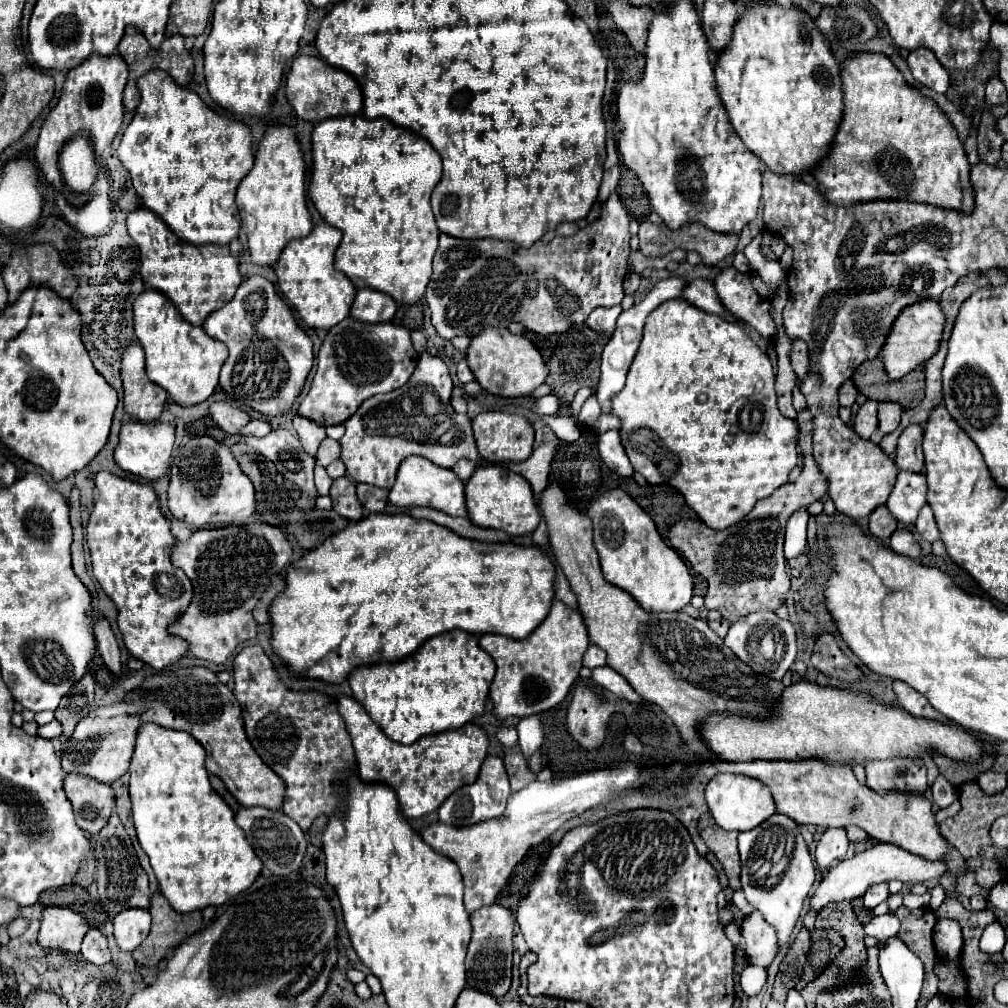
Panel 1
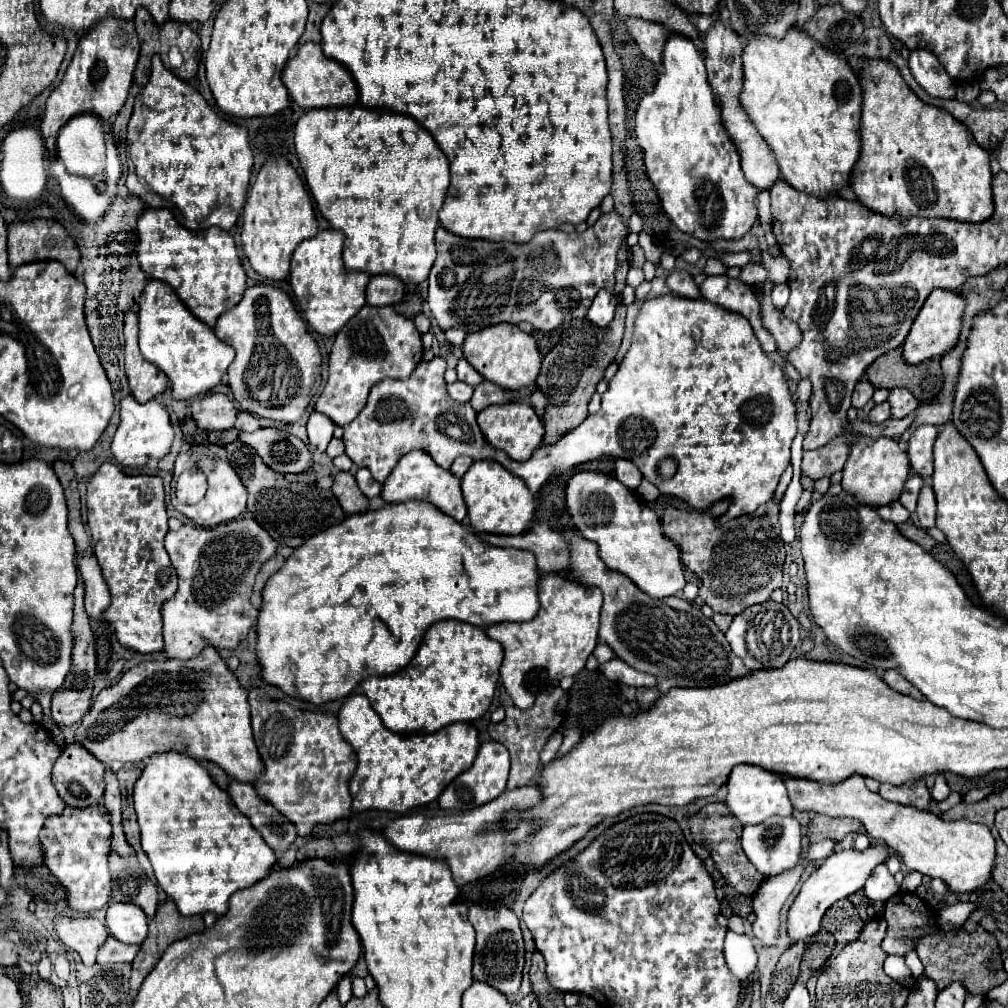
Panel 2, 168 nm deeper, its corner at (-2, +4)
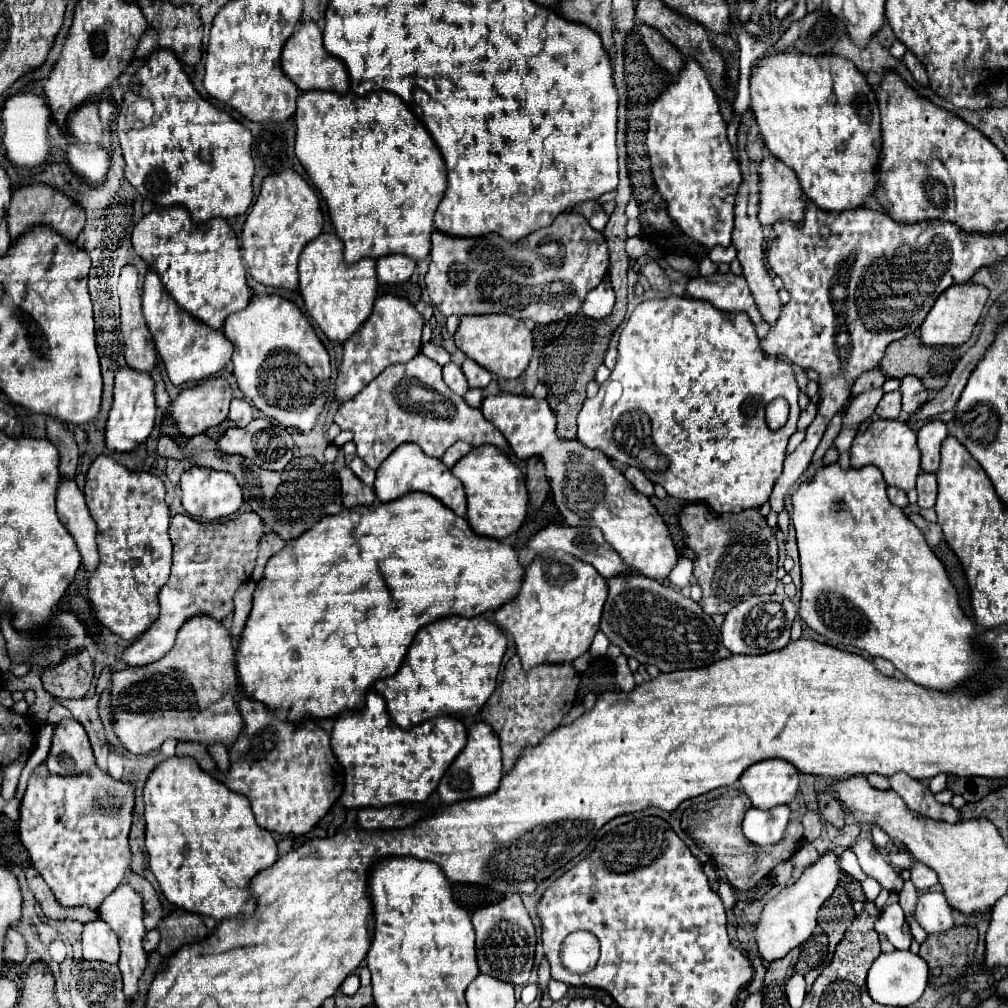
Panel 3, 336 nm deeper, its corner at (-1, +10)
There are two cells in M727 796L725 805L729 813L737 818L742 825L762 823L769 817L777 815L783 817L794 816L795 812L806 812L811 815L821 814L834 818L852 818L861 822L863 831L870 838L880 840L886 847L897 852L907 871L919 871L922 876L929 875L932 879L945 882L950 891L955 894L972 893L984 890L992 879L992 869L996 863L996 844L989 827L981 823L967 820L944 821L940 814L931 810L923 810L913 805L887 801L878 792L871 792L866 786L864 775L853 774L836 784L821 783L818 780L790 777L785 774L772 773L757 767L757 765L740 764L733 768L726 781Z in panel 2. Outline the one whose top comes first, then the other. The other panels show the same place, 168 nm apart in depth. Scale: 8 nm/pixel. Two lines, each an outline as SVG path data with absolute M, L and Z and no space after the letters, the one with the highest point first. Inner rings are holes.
M740 764L733 768L725 785L727 787L725 805L728 807L729 813L737 818L743 826L762 823L769 817L777 815L790 817L795 814L785 782L778 773L766 771L757 765Z
M780 774L785 782L791 806L795 812L821 814L834 818L852 818L861 822L870 838L880 840L897 852L907 871L919 871L922 876L945 882L955 894L984 890L992 879L996 863L996 844L989 827L967 820L944 821L940 814L913 805L887 801L866 786L864 775L853 774L836 784Z

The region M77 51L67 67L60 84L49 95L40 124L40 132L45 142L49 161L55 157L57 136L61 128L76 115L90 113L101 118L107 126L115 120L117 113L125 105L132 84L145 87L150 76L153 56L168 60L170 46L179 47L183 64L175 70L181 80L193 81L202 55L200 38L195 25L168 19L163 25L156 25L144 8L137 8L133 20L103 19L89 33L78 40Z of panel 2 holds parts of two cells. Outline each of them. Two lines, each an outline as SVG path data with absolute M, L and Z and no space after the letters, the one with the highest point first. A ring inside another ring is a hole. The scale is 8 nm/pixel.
M137 8L135 12L134 19L132 20L135 25L135 31L137 33L137 38L140 43L140 52L138 61L136 64L135 72L134 72L134 84L137 87L145 87L145 84L148 83L150 76L150 66L153 56L160 56L163 61L167 62L168 60L168 50L170 46L179 47L179 51L181 55L183 55L183 64L179 67L179 69L175 70L175 74L181 80L193 81L193 78L197 74L197 69L199 67L199 63L202 55L202 49L200 48L200 38L196 33L195 25L180 23L178 21L172 21L168 19L163 23L163 25L156 25L153 22L153 19L144 8Z
M103 19L78 40L77 51L67 67L60 84L49 95L40 124L49 161L55 157L57 136L61 128L76 115L90 113L101 118L107 126L115 120L125 105L129 89L134 84L134 72L140 43L132 20Z

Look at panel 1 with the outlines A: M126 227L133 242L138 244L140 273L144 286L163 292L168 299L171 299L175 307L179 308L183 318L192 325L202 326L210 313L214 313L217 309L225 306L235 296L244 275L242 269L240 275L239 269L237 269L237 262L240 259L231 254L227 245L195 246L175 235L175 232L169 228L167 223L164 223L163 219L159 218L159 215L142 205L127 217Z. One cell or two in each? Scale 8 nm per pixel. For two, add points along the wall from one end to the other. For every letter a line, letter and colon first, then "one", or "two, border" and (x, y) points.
A: one

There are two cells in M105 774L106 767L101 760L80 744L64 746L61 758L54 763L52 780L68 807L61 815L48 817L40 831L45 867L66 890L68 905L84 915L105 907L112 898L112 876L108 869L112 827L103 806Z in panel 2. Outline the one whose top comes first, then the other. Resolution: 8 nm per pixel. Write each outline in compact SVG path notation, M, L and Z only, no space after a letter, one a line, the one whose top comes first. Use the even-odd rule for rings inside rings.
M73 742L64 746L61 758L57 759L52 769L53 786L57 789L59 797L65 804L74 808L89 808L102 806L105 793L105 774L106 767L101 760L93 757L89 751L81 747L80 744Z
M104 806L65 807L59 816L50 816L40 831L44 863L50 874L66 890L66 900L73 909L90 914L105 907L112 898L112 876L108 869L112 827Z

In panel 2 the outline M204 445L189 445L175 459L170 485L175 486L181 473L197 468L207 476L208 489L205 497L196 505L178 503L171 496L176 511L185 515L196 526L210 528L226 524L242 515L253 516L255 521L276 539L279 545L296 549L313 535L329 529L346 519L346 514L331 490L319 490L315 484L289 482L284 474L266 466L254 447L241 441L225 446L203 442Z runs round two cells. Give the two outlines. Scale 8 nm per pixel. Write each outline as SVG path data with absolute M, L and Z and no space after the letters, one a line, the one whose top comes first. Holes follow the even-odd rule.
M233 441L224 446L226 450L227 459L230 466L234 467L237 474L241 477L242 482L245 485L246 491L248 492L248 502L247 502L247 515L253 516L255 521L268 531L269 535L276 539L279 545L287 546L296 549L300 547L313 535L317 535L320 531L324 529L329 529L337 523L342 523L346 519L346 514L341 508L341 504L338 503L335 495L333 495L331 490L319 490L315 484L304 484L289 482L284 474L281 474L271 467L266 466L263 459L259 458L259 455L255 452L254 447L246 446L245 443L241 441Z
M203 442L204 445L189 445L186 449L182 450L175 459L175 468L172 471L172 480L170 485L175 486L177 479L181 473L190 469L197 468L207 476L208 489L205 497L199 501L196 505L186 505L178 503L176 496L171 496L171 504L176 511L185 515L185 517L191 520L192 524L196 526L210 528L216 527L216 525L226 524L233 519L237 519L247 513L246 507L248 502L248 492L245 485L242 482L241 477L234 470L233 466L230 466L227 459L226 450L223 445L213 445Z

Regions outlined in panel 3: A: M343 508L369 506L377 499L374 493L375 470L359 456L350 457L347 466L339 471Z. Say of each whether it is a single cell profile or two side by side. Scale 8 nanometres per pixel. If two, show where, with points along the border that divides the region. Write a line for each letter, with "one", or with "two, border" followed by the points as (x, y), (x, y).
A: two, border (347, 465), (361, 480), (372, 486)

